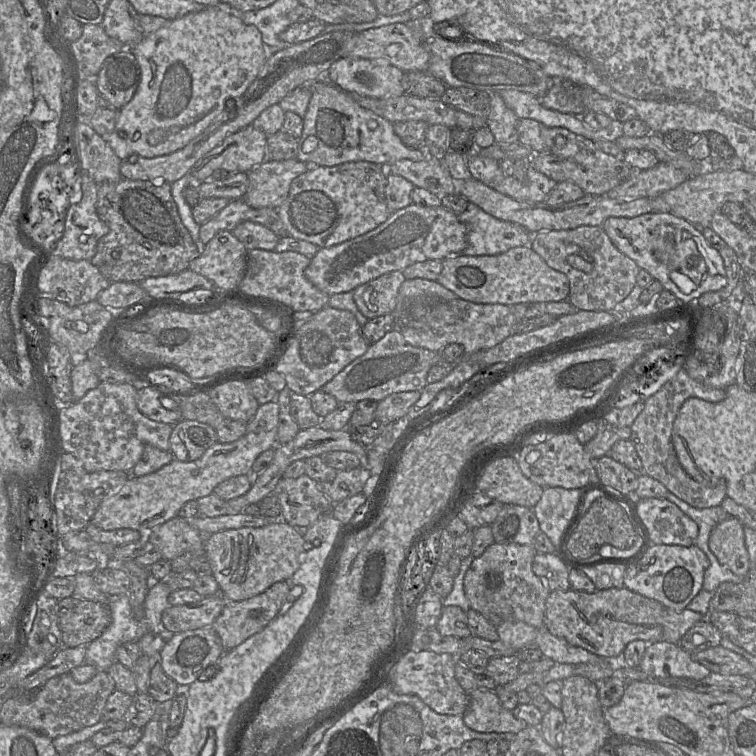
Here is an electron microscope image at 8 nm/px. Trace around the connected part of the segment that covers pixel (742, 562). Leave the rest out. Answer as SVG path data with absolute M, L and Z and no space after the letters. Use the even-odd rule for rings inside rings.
M729 517L717 524L709 536L709 548L719 563L740 578L745 578L750 571L743 528L737 517Z

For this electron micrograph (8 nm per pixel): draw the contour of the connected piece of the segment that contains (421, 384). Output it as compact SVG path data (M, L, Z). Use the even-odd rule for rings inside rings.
M392 329L380 340L371 344L367 351L341 370L322 387L322 391L333 396L338 402L357 403L361 400L379 402L397 392L421 391L426 385L426 376L434 365L446 361L437 352L408 344L399 330Z

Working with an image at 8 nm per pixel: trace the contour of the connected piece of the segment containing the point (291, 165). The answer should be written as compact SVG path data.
M266 159L248 172L249 184L242 199L252 208L278 208L288 197L293 180L309 168L299 159Z

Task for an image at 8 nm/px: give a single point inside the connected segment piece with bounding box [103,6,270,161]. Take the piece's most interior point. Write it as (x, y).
(190, 67)

